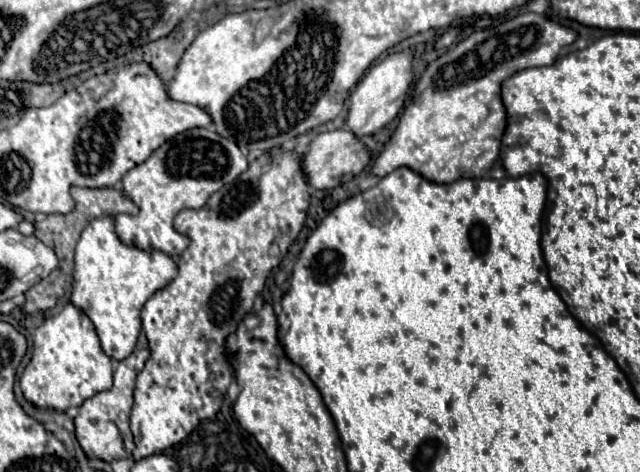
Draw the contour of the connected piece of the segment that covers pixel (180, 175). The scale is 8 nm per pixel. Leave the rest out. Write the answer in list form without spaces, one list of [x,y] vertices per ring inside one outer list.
[[[198,127],[176,135],[156,149],[144,163],[124,175],[124,193],[140,207],[140,213],[116,215],[116,231],[120,239],[140,249],[160,249],[178,257],[188,247],[190,239],[174,229],[174,217],[182,209],[204,207],[212,193],[216,193],[224,183],[232,183],[246,169],[248,159],[236,143],[220,137],[214,129]]]

